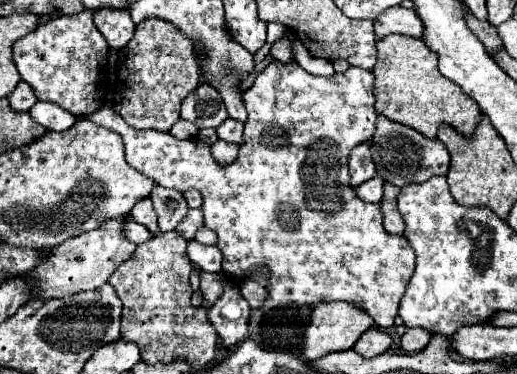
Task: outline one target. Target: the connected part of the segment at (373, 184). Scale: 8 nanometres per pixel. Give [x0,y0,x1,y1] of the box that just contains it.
[356,178,384,204]

